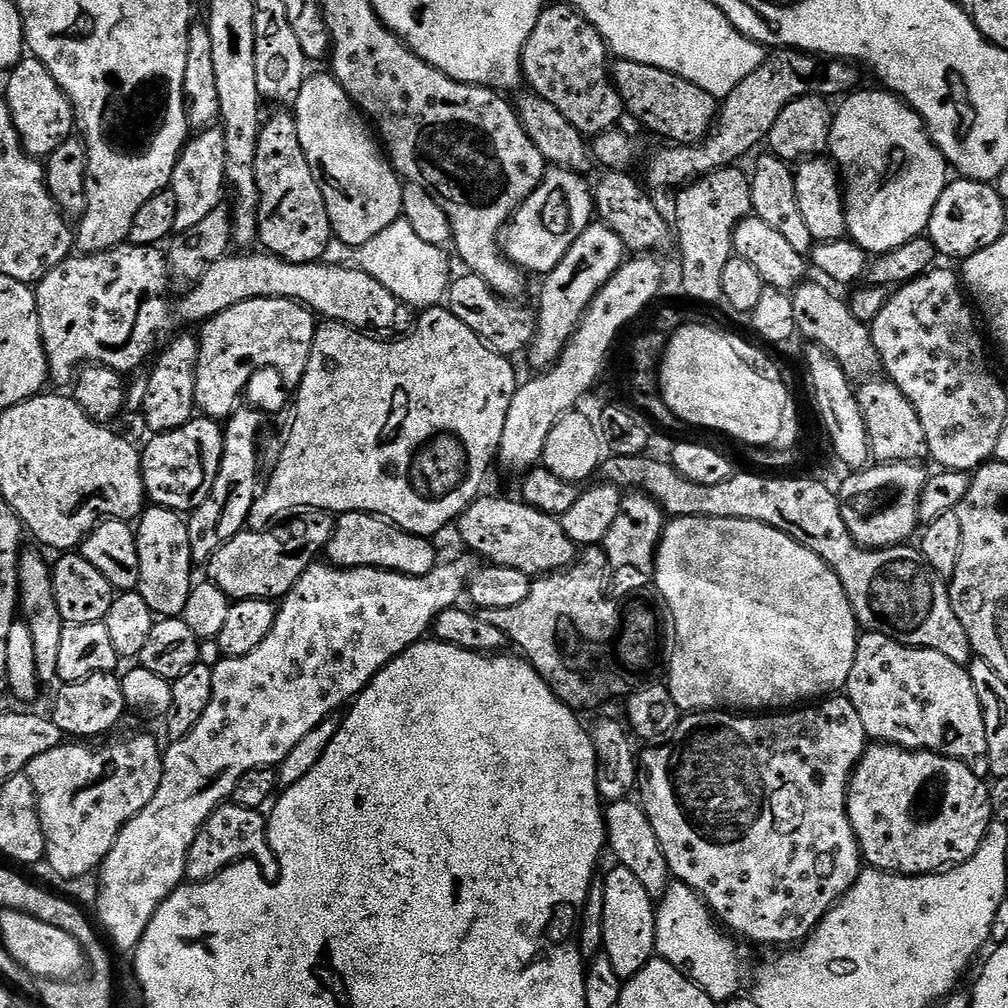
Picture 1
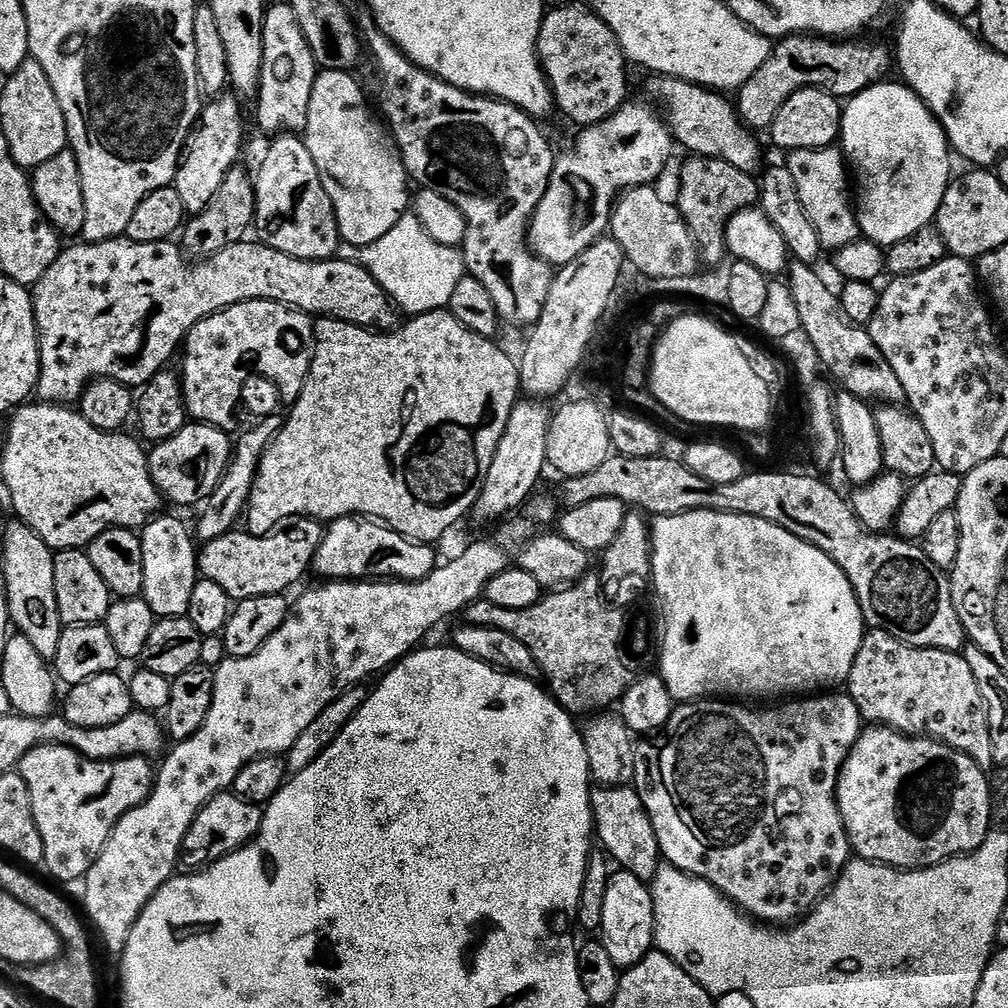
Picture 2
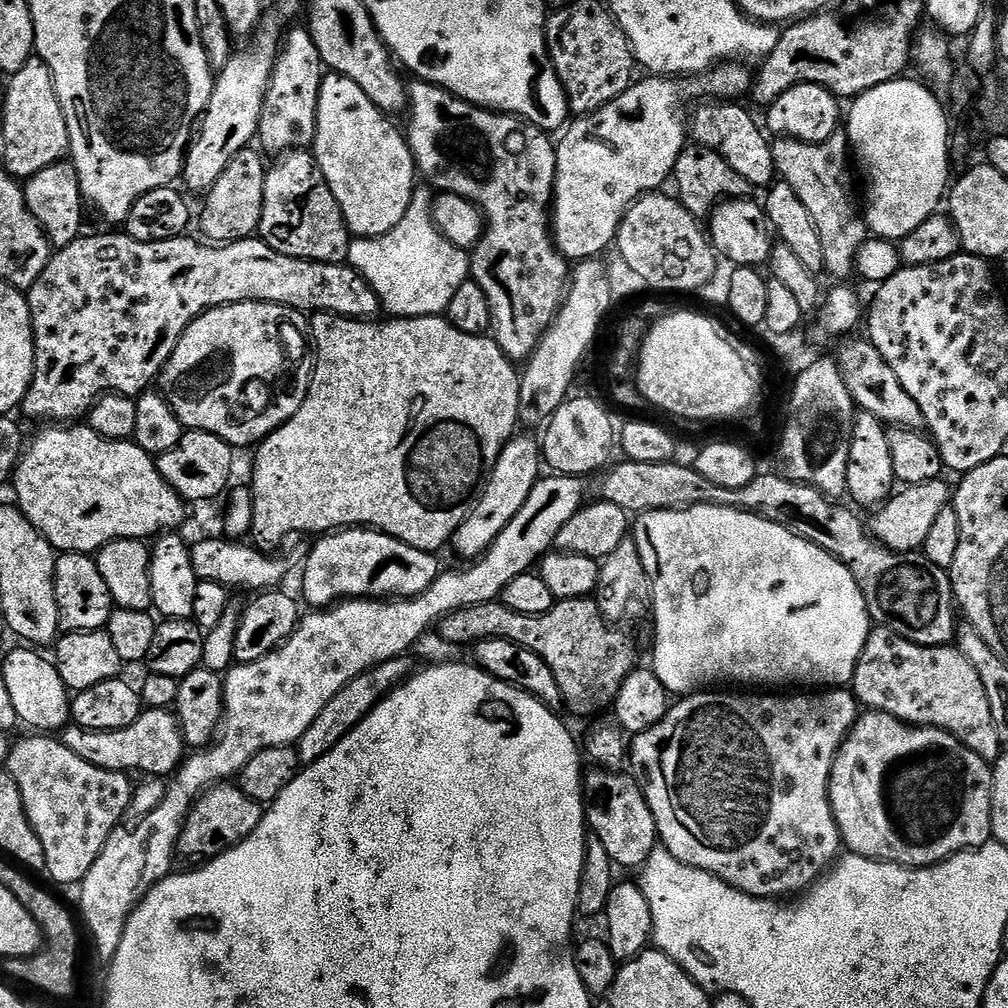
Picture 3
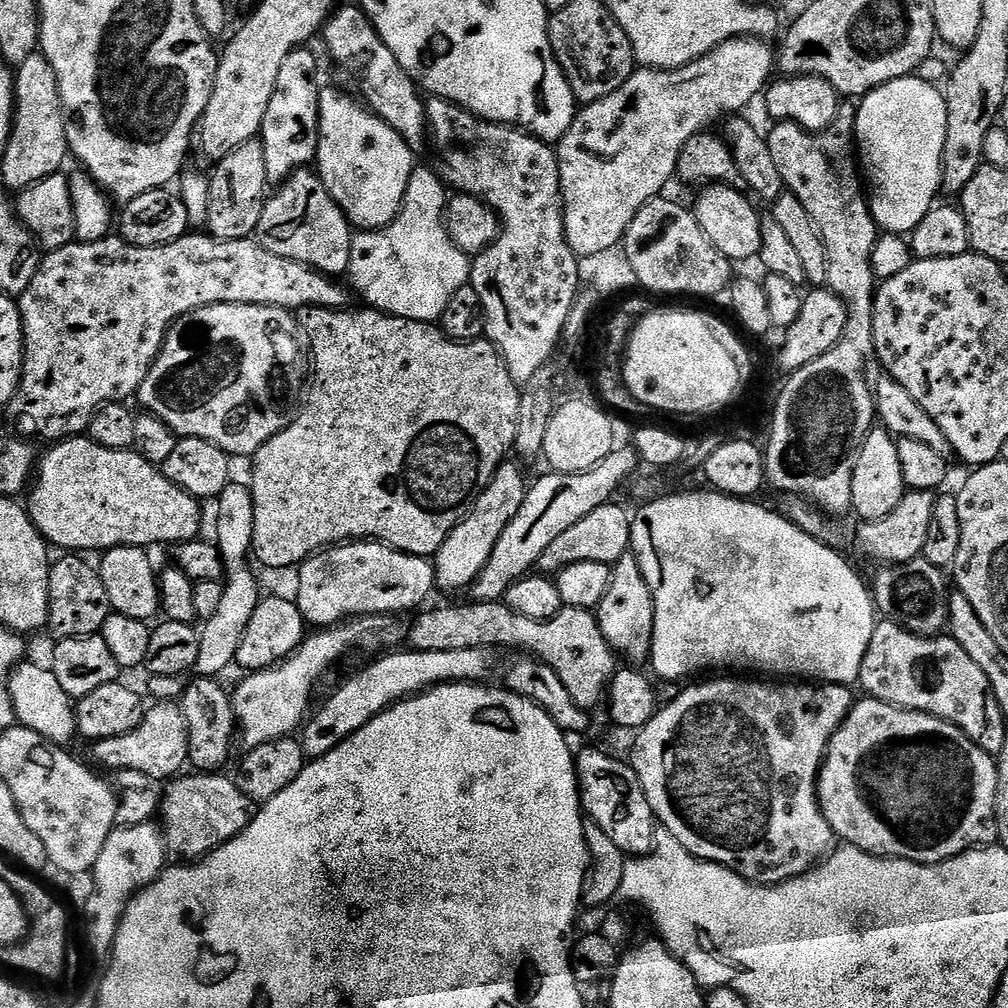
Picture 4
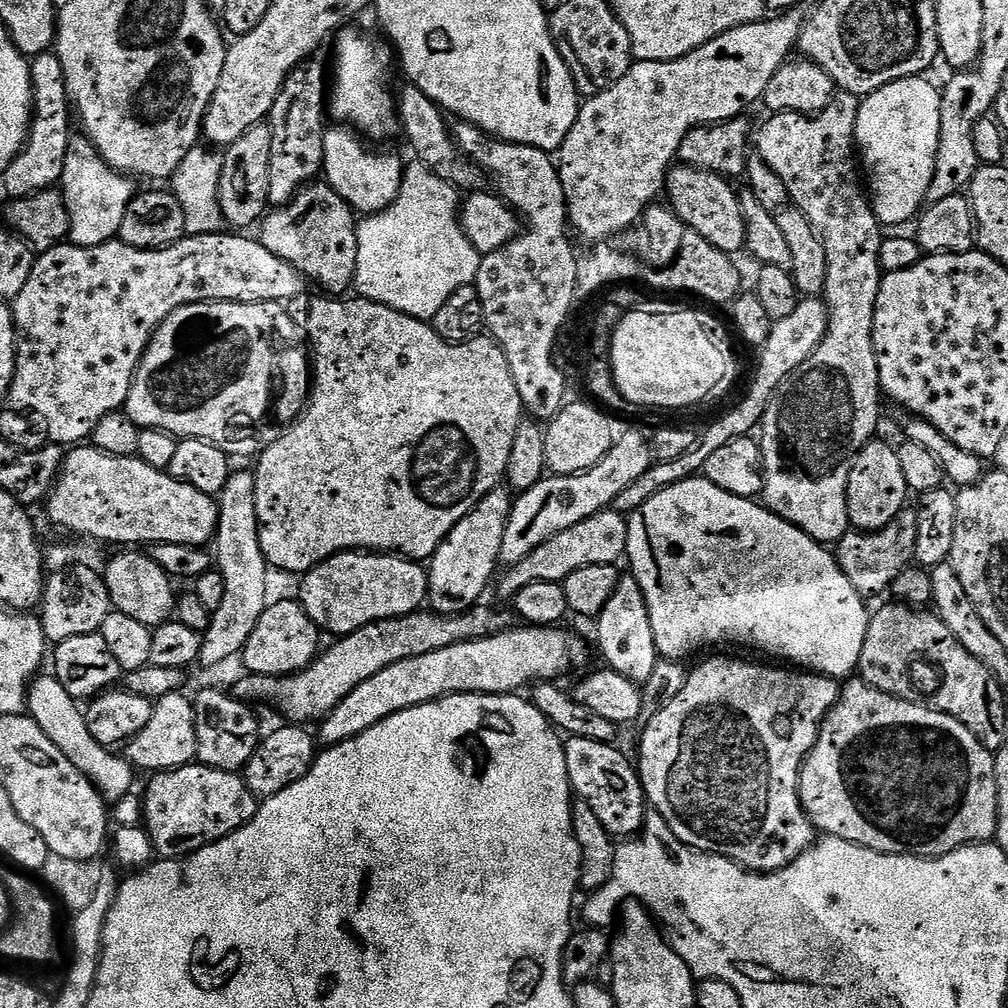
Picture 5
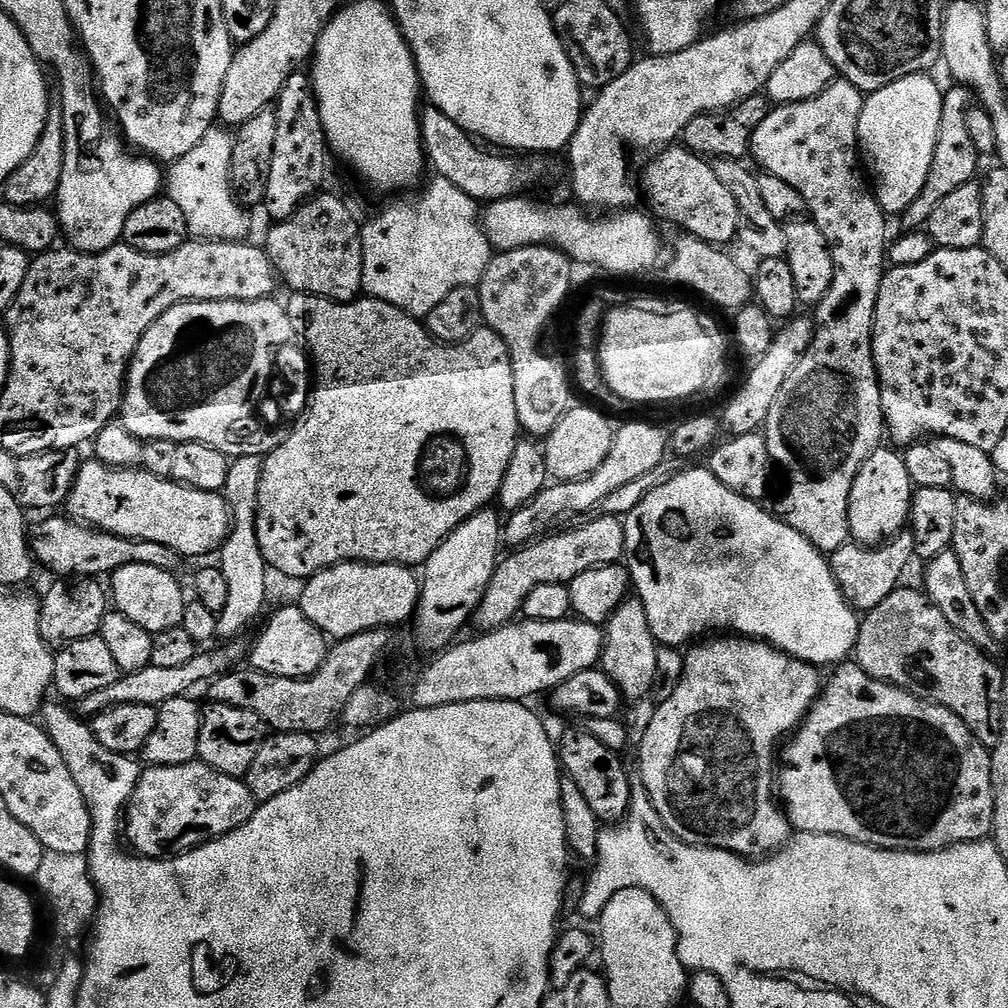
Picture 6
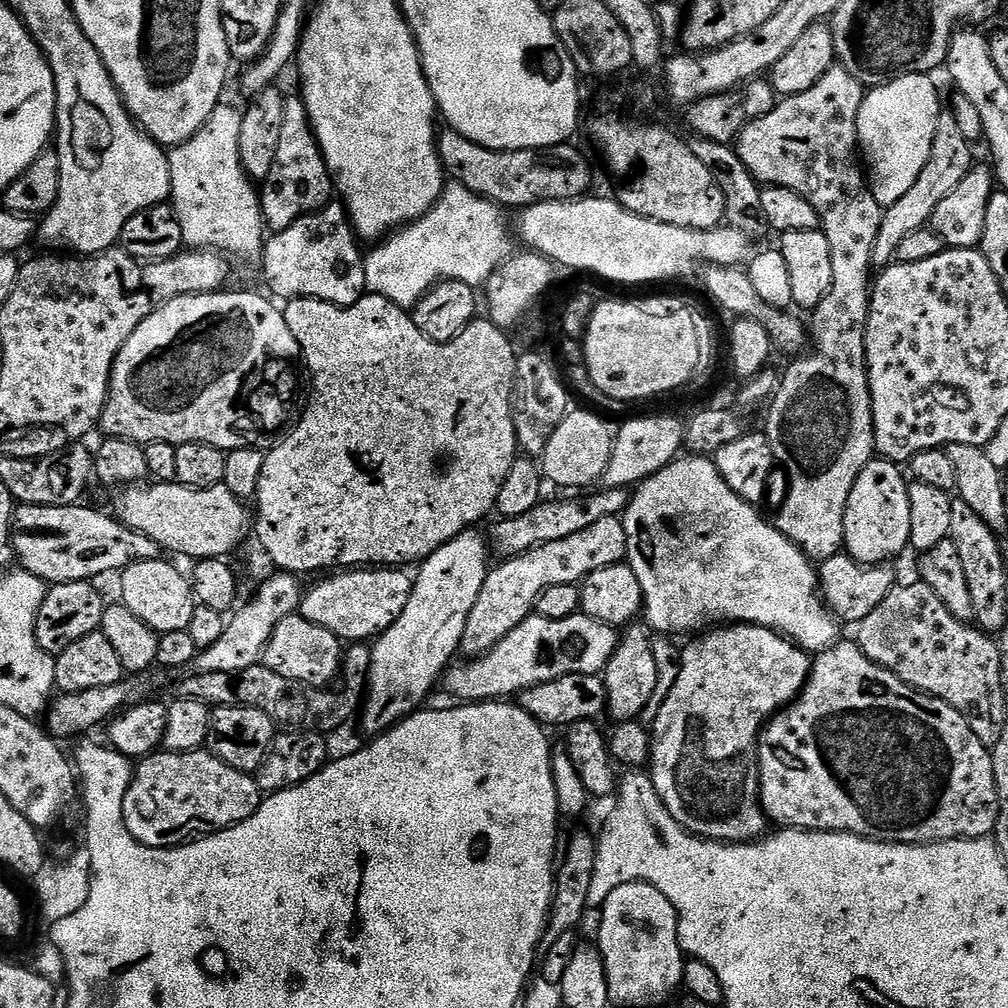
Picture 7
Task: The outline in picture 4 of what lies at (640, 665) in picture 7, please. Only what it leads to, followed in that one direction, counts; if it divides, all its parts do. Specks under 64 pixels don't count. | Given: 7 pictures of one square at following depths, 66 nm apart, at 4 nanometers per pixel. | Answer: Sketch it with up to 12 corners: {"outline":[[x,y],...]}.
{"outline":[[622,556],[594,609],[629,665],[652,655],[654,598],[636,557]]}

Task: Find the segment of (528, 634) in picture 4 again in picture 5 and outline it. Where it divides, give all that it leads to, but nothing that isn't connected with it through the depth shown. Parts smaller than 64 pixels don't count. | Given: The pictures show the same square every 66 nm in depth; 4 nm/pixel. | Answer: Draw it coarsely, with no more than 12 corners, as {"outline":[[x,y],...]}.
{"outline":[[488,602],[362,626],[231,695],[312,726],[402,658],[513,627]]}

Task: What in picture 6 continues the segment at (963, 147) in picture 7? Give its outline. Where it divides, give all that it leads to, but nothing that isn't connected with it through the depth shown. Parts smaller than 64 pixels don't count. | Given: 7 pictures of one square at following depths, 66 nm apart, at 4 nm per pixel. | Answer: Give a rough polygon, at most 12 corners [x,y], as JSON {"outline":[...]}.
{"outline":[[967,88],[944,92],[934,162],[902,214],[923,229],[934,206],[977,179]]}

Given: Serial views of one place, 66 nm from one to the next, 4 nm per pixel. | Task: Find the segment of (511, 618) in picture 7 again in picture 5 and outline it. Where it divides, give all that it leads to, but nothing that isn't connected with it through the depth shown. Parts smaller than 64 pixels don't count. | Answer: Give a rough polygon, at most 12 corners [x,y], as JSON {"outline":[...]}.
{"outline":[[605,510],[554,534],[501,575],[515,598],[582,566],[619,565],[628,522]]}

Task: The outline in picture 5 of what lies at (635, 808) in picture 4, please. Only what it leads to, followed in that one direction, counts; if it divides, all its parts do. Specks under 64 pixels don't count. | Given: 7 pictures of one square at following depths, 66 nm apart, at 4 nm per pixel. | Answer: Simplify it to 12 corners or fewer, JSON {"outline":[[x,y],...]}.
{"outline":[[563,741],[573,793],[613,838],[646,815],[637,765],[615,743]]}

